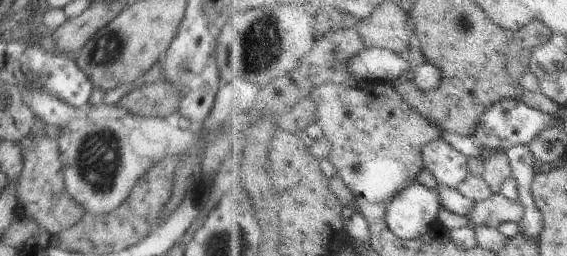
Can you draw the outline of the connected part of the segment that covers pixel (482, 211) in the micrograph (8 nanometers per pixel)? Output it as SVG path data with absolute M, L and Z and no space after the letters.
M502 193L495 194L491 199L476 202L476 206L469 215L474 227L501 227L503 223L515 222L520 224L527 213L522 198L513 201Z

